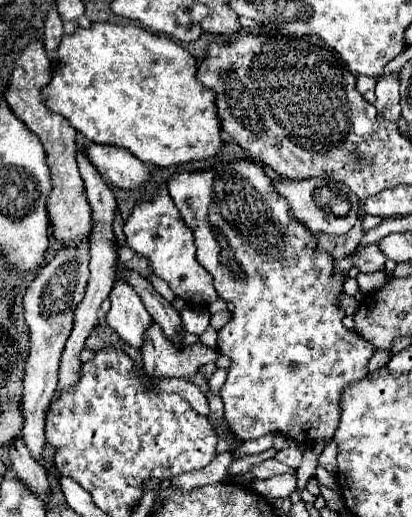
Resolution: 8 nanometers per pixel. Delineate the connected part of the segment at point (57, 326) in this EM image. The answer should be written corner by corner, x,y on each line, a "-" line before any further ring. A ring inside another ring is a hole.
81,244
77,248
61,248
57,256
45,264
31,286
27,288
27,294
23,298
25,306
25,320
31,328
31,352
27,358
25,366
25,388
23,388
23,416
25,416
25,426
21,430
21,438
25,446
29,448
29,454
47,470
53,466
49,460
43,458
43,448
45,448
45,436
43,436
43,426
45,426
45,414
49,410
51,398
57,390
57,372
59,372
59,362
61,362
61,350
65,348
65,342
71,334
73,326
73,312
77,304
81,302
89,278
89,246

